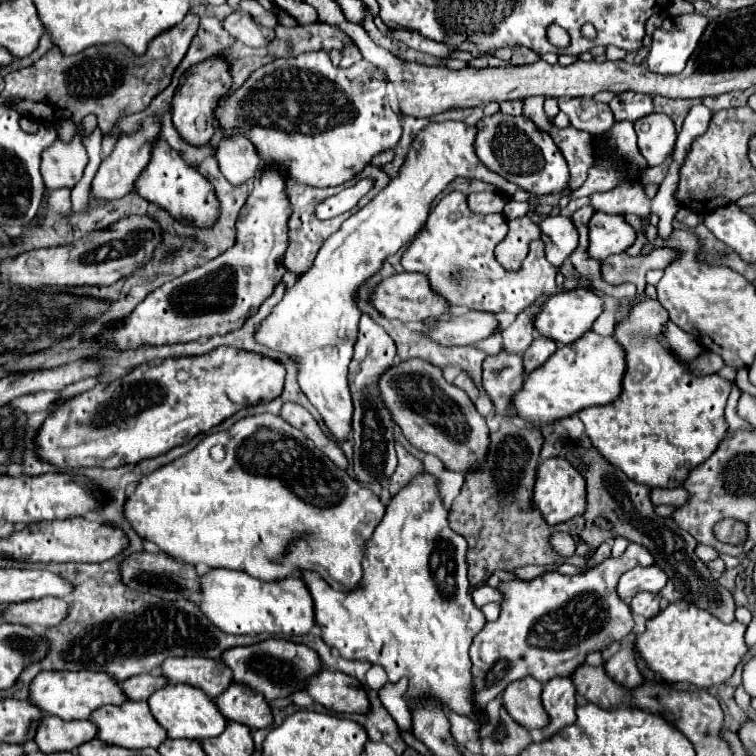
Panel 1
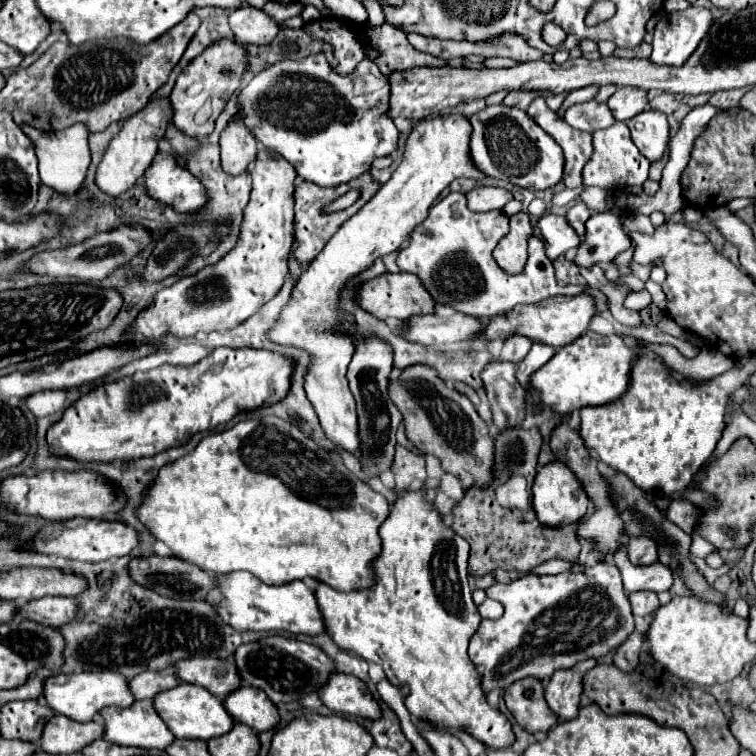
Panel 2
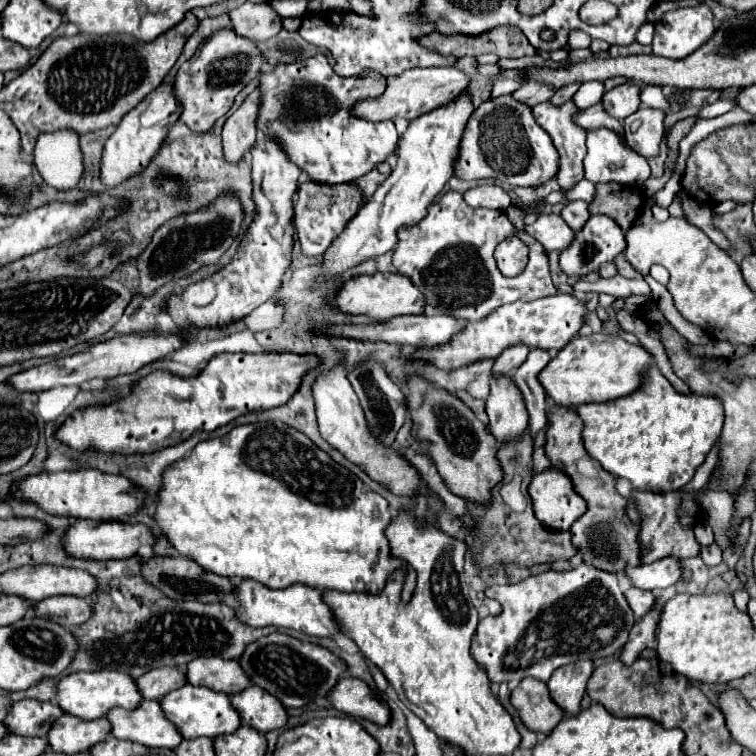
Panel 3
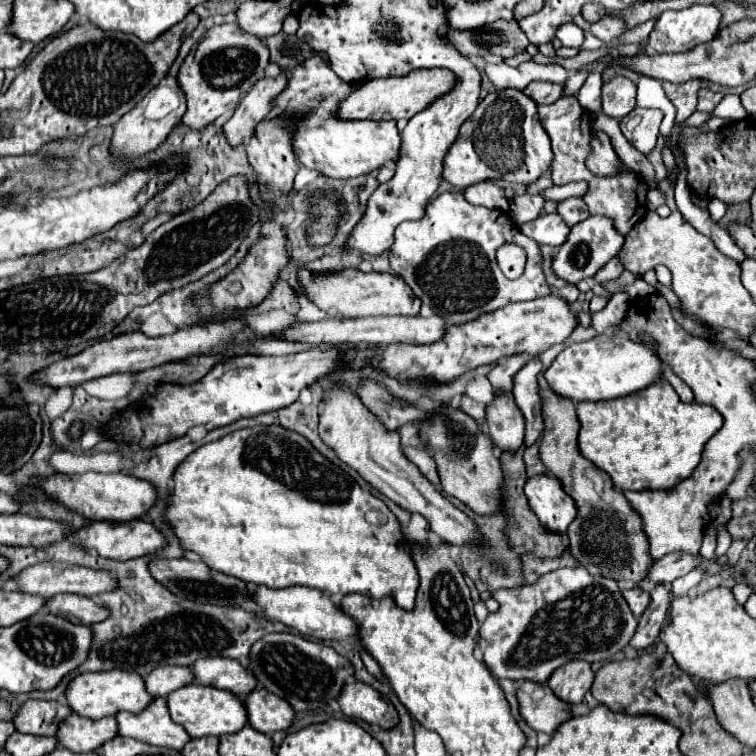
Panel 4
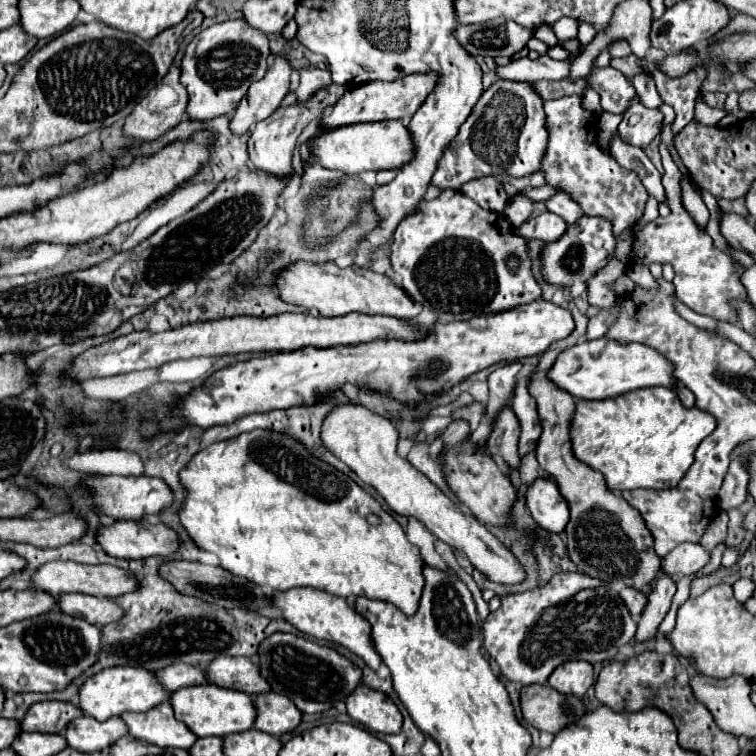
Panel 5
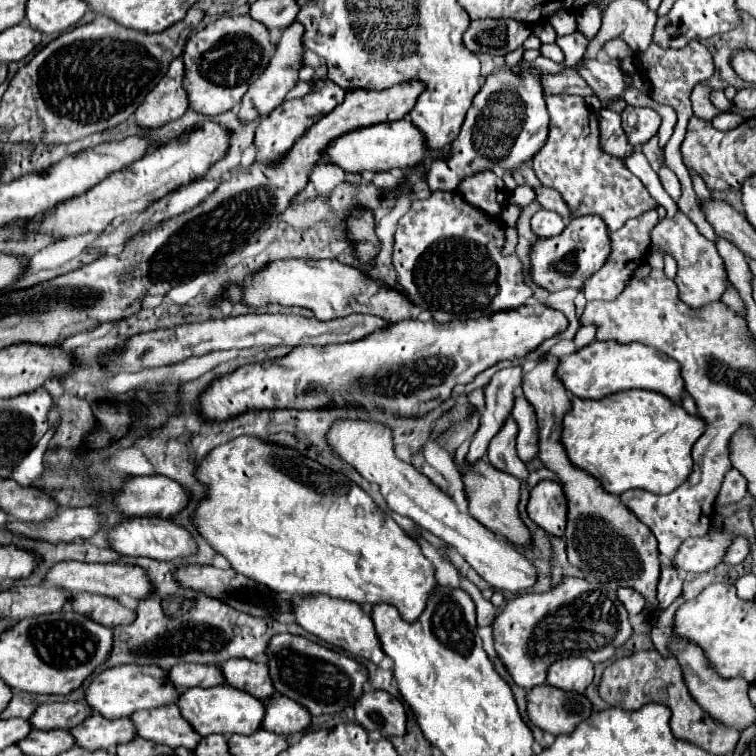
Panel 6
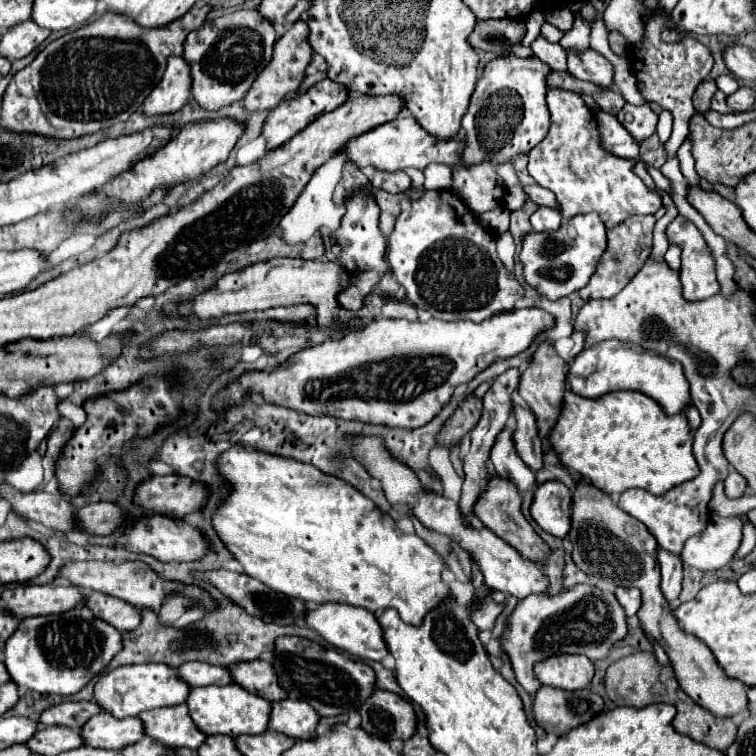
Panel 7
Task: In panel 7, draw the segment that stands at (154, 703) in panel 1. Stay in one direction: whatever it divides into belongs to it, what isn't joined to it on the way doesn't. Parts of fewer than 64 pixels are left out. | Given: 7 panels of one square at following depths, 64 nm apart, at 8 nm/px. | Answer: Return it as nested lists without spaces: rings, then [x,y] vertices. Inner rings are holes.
[[[238,684],[192,688],[186,704],[190,708],[190,716],[196,722],[196,726],[208,736],[228,734],[234,738],[242,734],[262,734],[268,730],[268,720],[272,712],[272,702],[248,692],[246,688],[240,688]]]

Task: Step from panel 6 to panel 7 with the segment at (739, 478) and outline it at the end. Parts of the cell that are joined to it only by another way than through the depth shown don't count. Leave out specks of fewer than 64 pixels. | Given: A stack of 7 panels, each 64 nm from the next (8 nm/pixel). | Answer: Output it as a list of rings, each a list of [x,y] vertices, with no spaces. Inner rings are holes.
[[[732,472],[732,474],[728,474],[728,478],[724,480],[724,492],[726,492],[726,496],[728,498],[740,498],[742,494],[744,494],[744,490],[746,490],[746,480],[744,480],[744,476],[740,476],[738,472]]]

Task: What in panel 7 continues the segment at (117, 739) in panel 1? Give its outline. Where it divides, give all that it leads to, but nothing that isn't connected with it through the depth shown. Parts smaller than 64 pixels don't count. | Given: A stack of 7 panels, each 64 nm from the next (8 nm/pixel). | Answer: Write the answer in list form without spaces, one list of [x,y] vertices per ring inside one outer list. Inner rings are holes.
[[[186,704],[148,710],[140,716],[140,720],[144,722],[144,730],[150,738],[170,748],[186,746],[196,750],[206,740],[206,734],[192,722]]]

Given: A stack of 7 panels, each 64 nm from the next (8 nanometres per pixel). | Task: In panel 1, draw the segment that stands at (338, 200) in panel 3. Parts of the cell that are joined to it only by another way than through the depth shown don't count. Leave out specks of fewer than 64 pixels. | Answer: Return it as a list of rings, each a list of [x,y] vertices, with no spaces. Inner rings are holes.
[[[378,168],[378,172],[374,172],[374,174],[368,174],[368,178],[374,182],[374,186],[372,186],[372,190],[350,210],[350,212],[346,212],[346,214],[340,214],[340,216],[336,216],[336,218],[330,218],[330,220],[318,220],[316,218],[316,214],[314,214],[314,210],[316,210],[316,206],[322,202],[322,200],[326,200],[326,198],[330,198],[330,196],[334,196],[334,194],[338,194],[338,192],[342,192],[344,188],[348,188],[348,186],[354,186],[356,182],[358,182],[358,178],[352,178],[350,182],[346,182],[346,184],[340,184],[340,186],[336,186],[336,188],[312,188],[312,186],[304,186],[304,184],[296,184],[296,182],[290,182],[288,184],[288,200],[290,200],[290,206],[292,206],[292,216],[290,216],[290,220],[288,220],[288,252],[284,254],[284,266],[286,266],[286,270],[290,272],[290,274],[294,274],[296,278],[300,276],[300,274],[304,274],[310,266],[312,266],[312,260],[316,258],[316,252],[320,250],[320,246],[322,246],[322,242],[326,240],[326,238],[330,238],[338,228],[340,228],[340,224],[348,218],[348,216],[352,216],[352,214],[356,214],[362,206],[366,206],[386,184],[388,184],[388,176]]]

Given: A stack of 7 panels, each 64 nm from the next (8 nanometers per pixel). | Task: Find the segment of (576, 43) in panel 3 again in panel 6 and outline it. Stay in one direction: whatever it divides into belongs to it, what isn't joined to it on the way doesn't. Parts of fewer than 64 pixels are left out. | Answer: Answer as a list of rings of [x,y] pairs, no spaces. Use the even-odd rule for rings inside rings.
[[[560,10],[548,18],[548,24],[558,32],[558,36],[572,34],[576,30],[576,18],[570,10]]]

